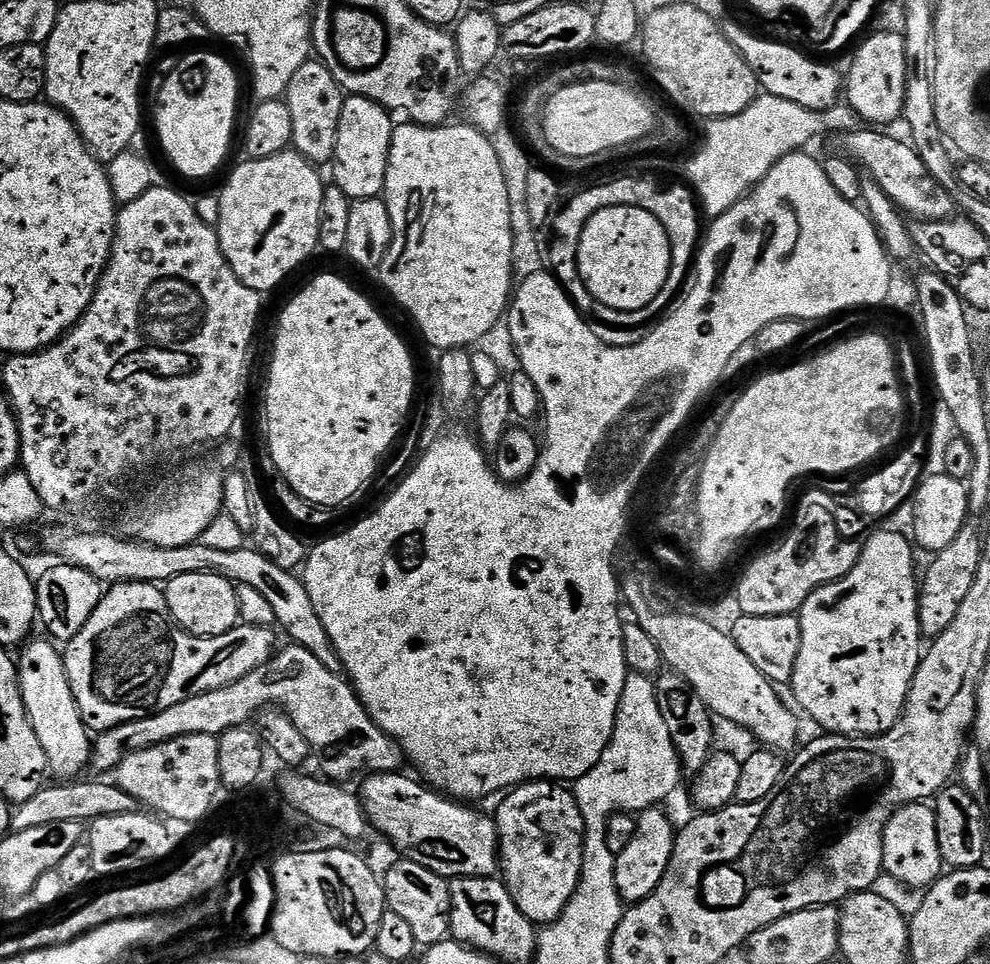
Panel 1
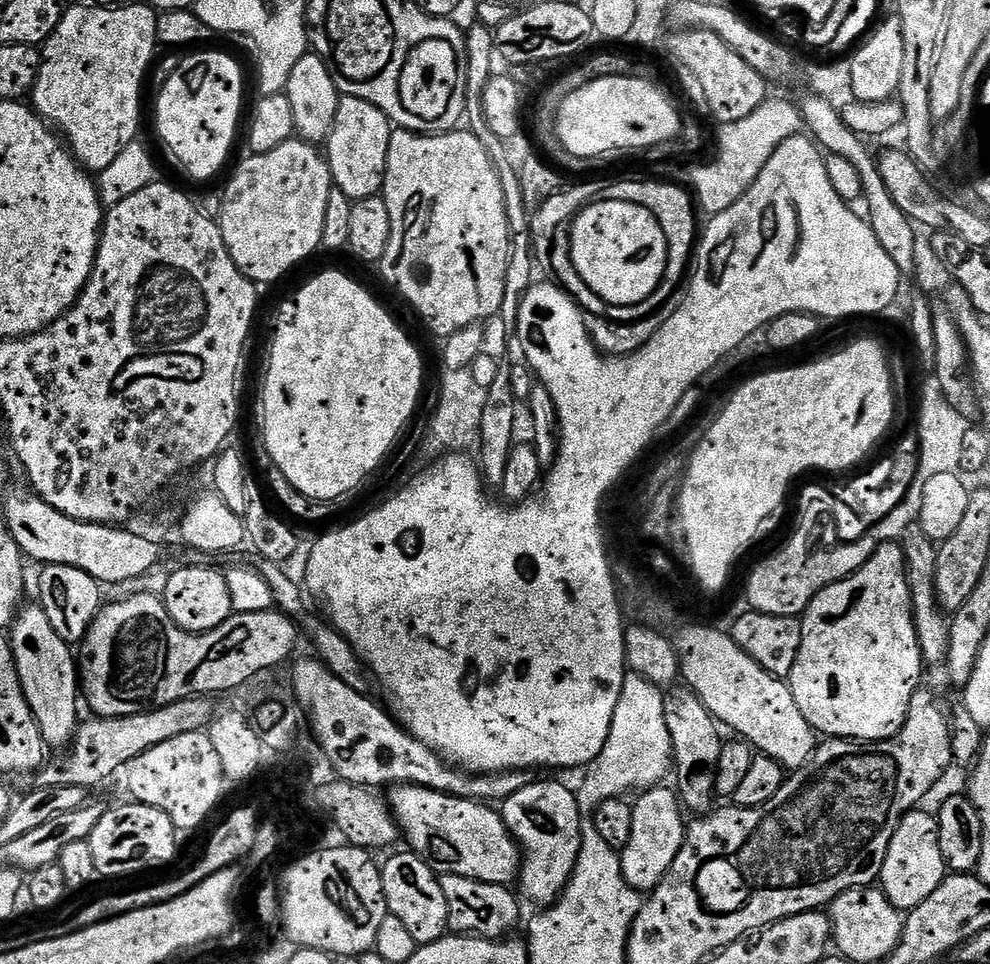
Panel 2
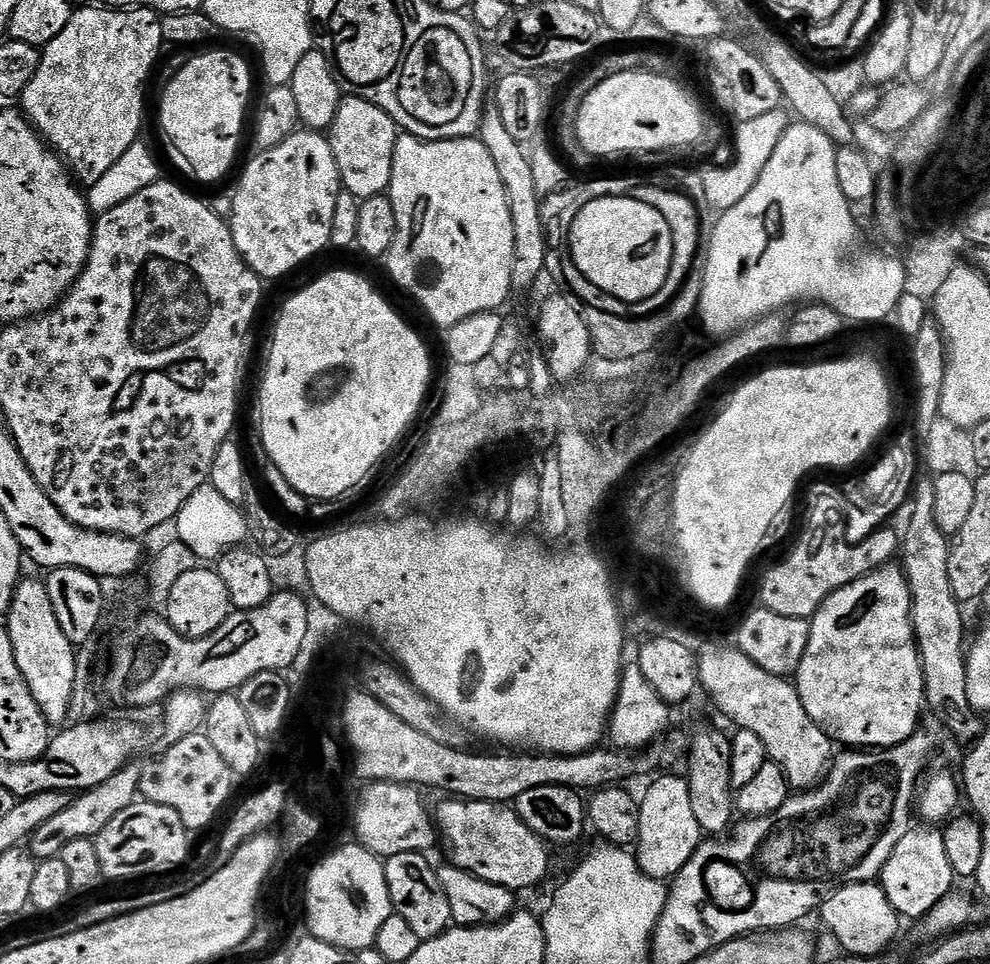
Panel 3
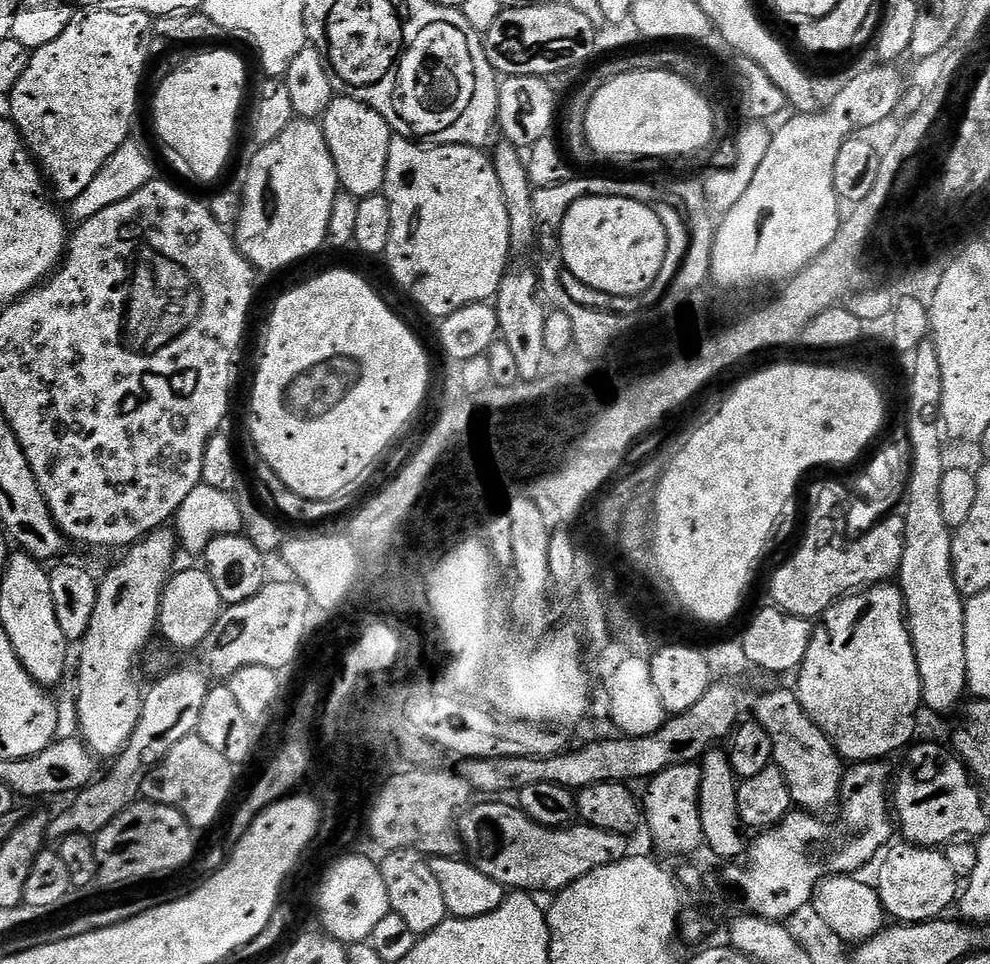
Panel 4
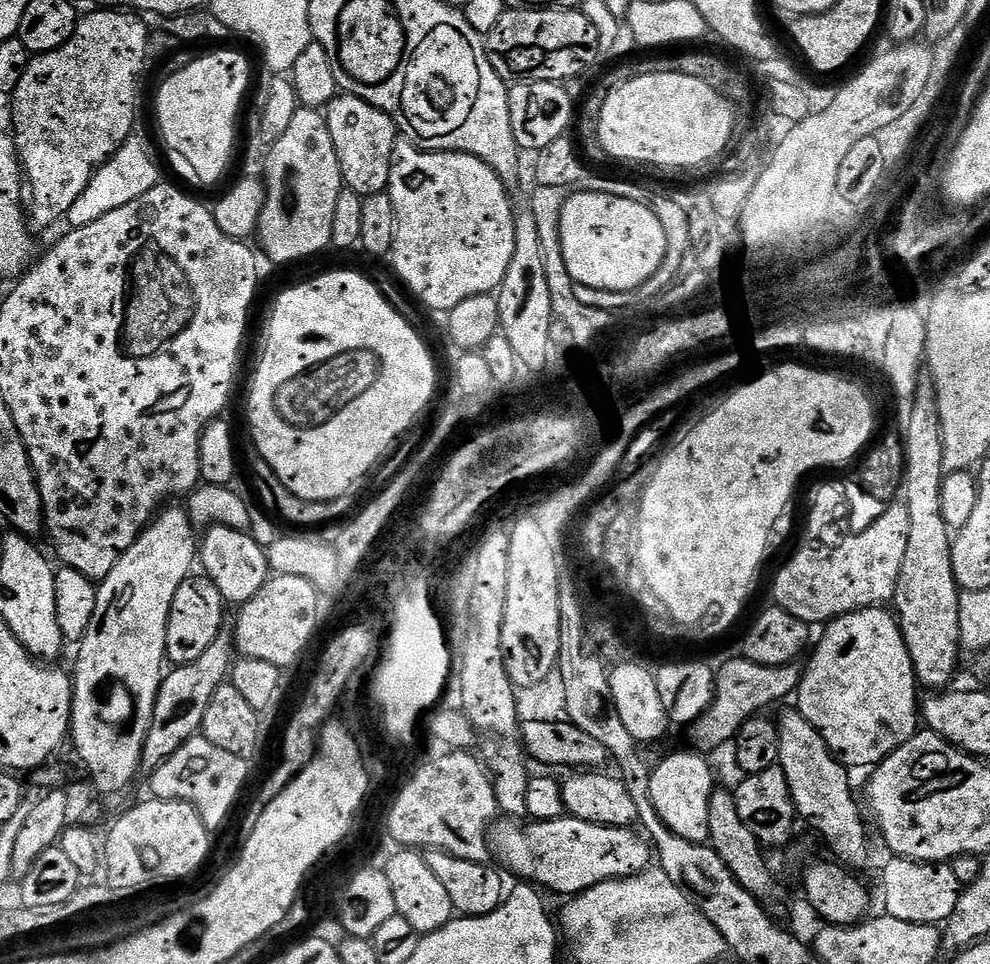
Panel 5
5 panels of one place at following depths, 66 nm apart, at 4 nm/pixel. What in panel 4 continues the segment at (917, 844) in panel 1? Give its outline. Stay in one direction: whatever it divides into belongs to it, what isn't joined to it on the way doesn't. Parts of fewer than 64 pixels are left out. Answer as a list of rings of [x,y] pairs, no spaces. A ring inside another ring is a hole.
[[[896,842],[883,853],[879,864],[880,884],[877,883],[875,889],[885,913],[893,921],[922,924],[926,920],[943,917],[947,913],[944,911],[951,904],[953,907],[957,903],[958,878],[954,870],[950,870],[950,862],[946,862],[940,848],[923,848],[917,844]]]

